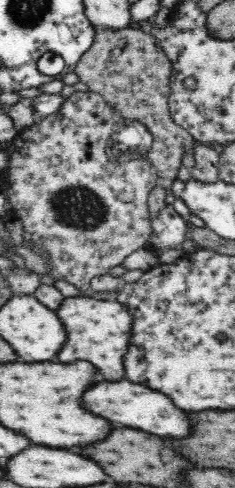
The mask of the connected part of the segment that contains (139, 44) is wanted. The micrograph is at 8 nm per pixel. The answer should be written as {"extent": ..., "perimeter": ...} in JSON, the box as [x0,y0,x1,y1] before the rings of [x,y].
{"extent":[75,25,196,180],"perimeter":[[[145,25],[130,26],[124,30],[106,29],[105,26],[96,26],[96,36],[94,44],[85,56],[80,58],[75,74],[78,75],[79,81],[88,86],[89,91],[100,94],[106,101],[114,105],[114,110],[122,114],[127,120],[136,120],[148,128],[152,134],[153,143],[144,156],[147,161],[157,170],[162,180],[174,180],[178,176],[178,170],[182,166],[183,154],[196,145],[193,136],[177,126],[171,117],[169,103],[167,102],[170,94],[167,85],[171,81],[174,73],[174,64],[170,57],[166,55],[164,47],[156,41],[156,38],[150,34]]]}

